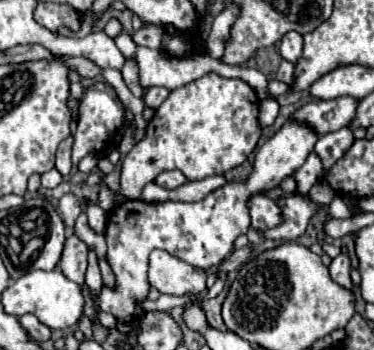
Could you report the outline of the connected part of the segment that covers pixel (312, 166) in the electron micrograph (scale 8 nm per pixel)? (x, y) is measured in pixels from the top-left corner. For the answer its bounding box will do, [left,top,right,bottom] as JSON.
[292,152,322,194]

